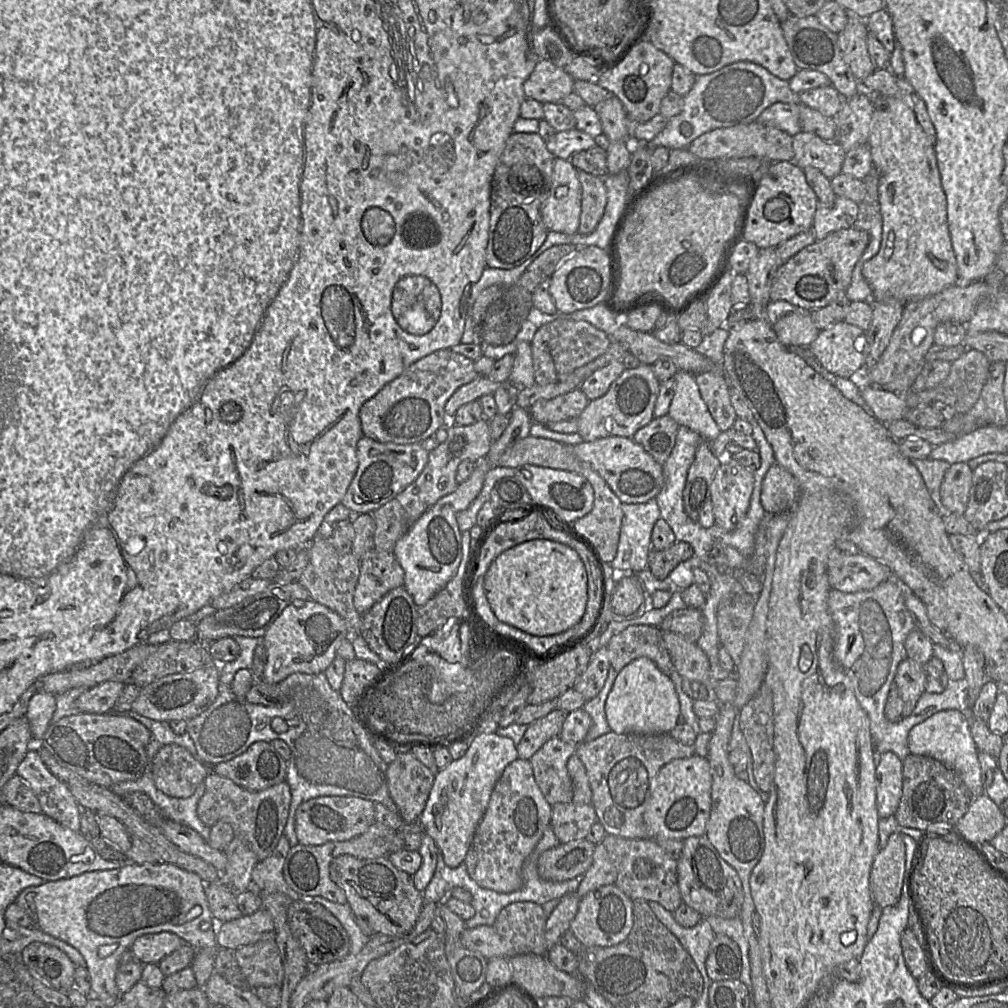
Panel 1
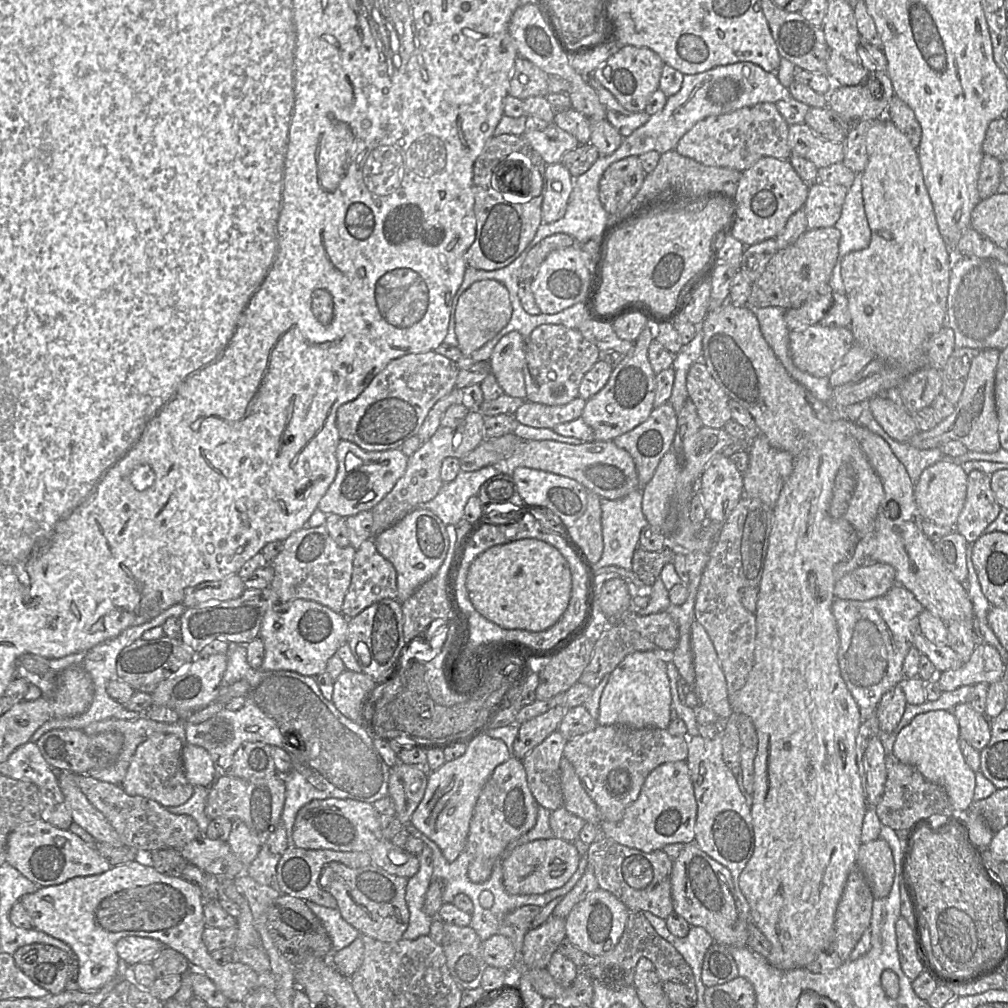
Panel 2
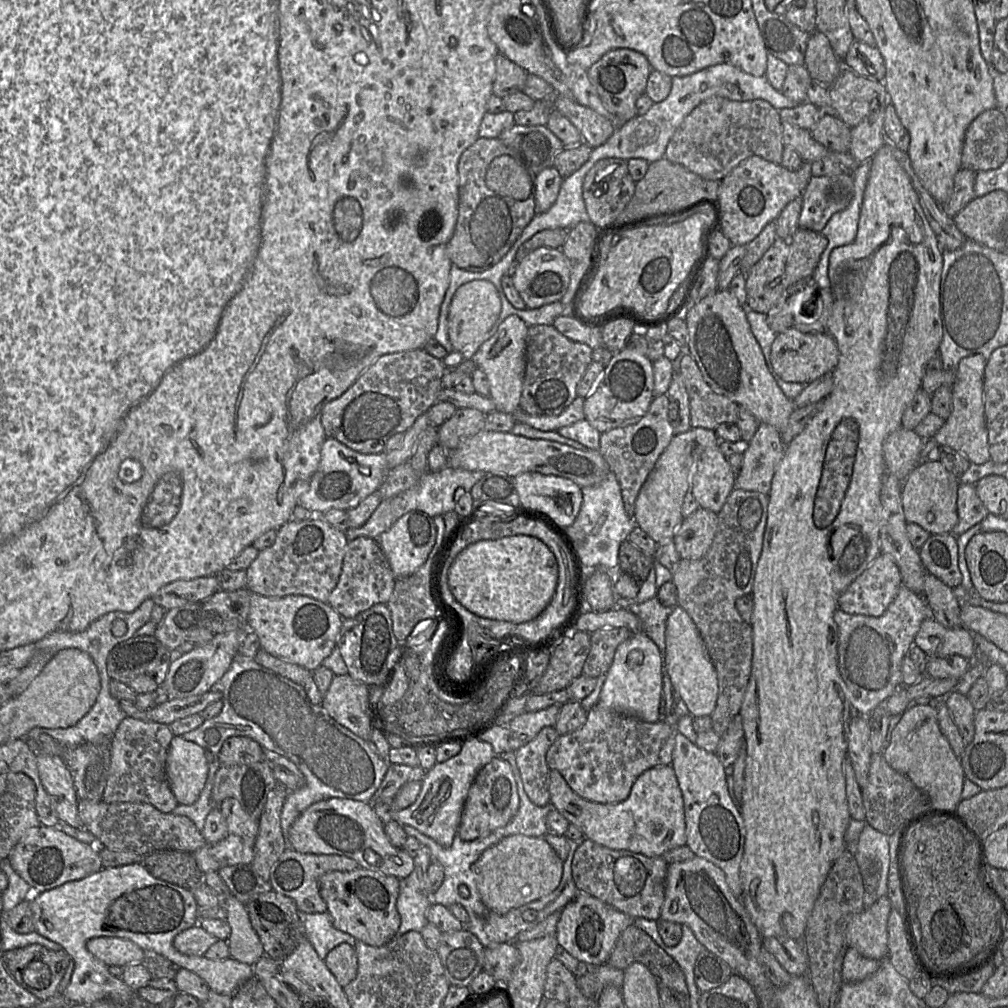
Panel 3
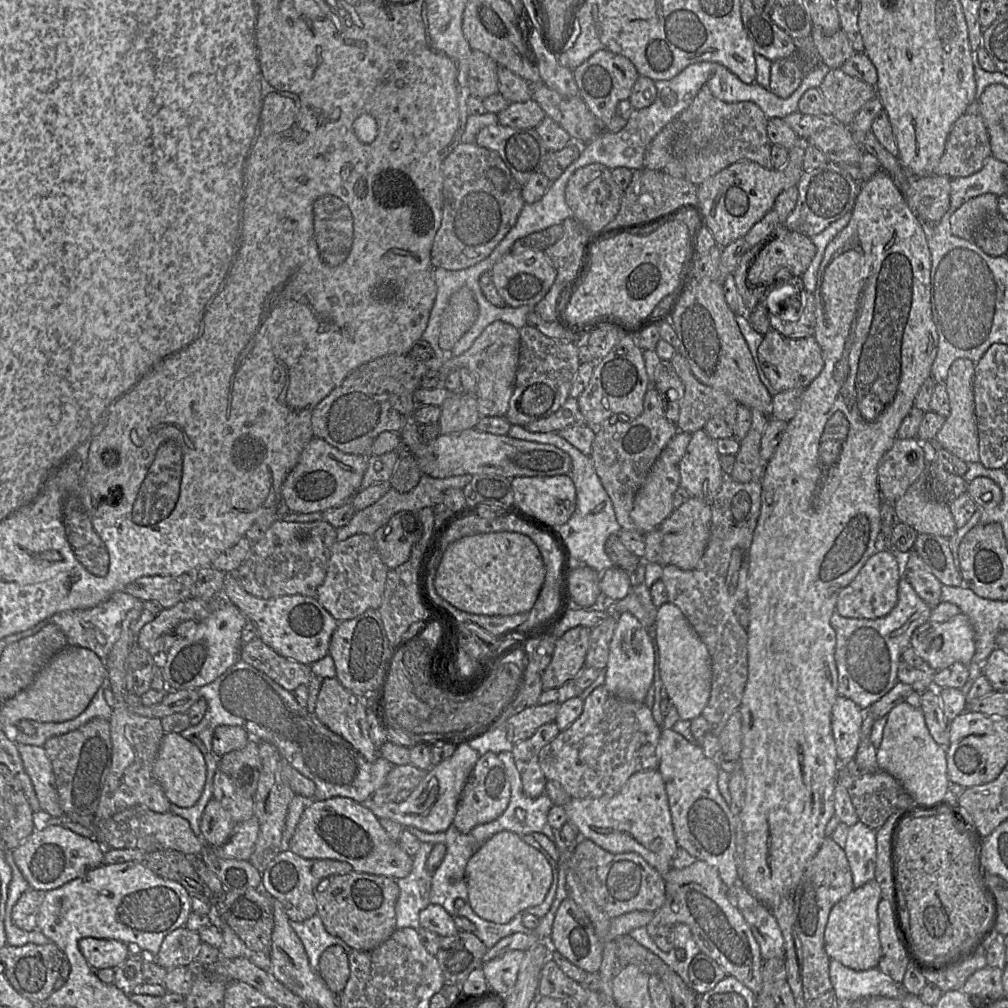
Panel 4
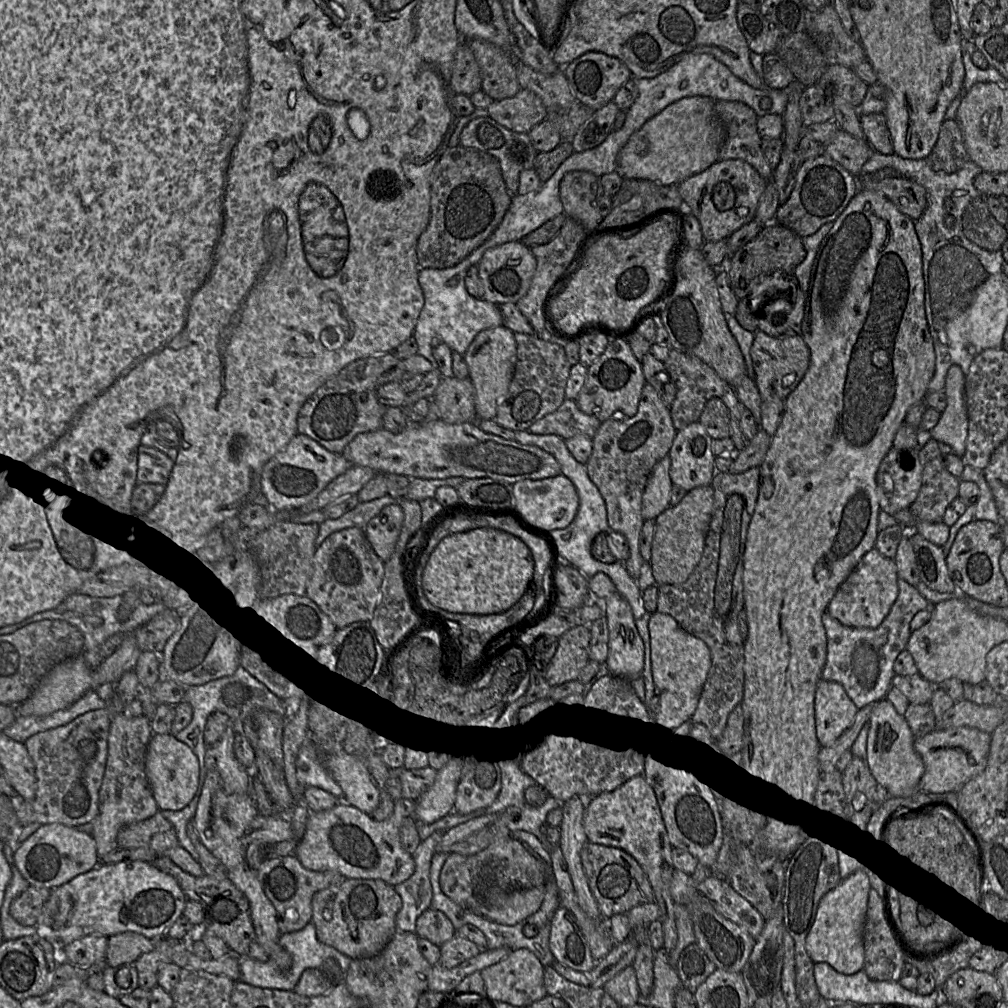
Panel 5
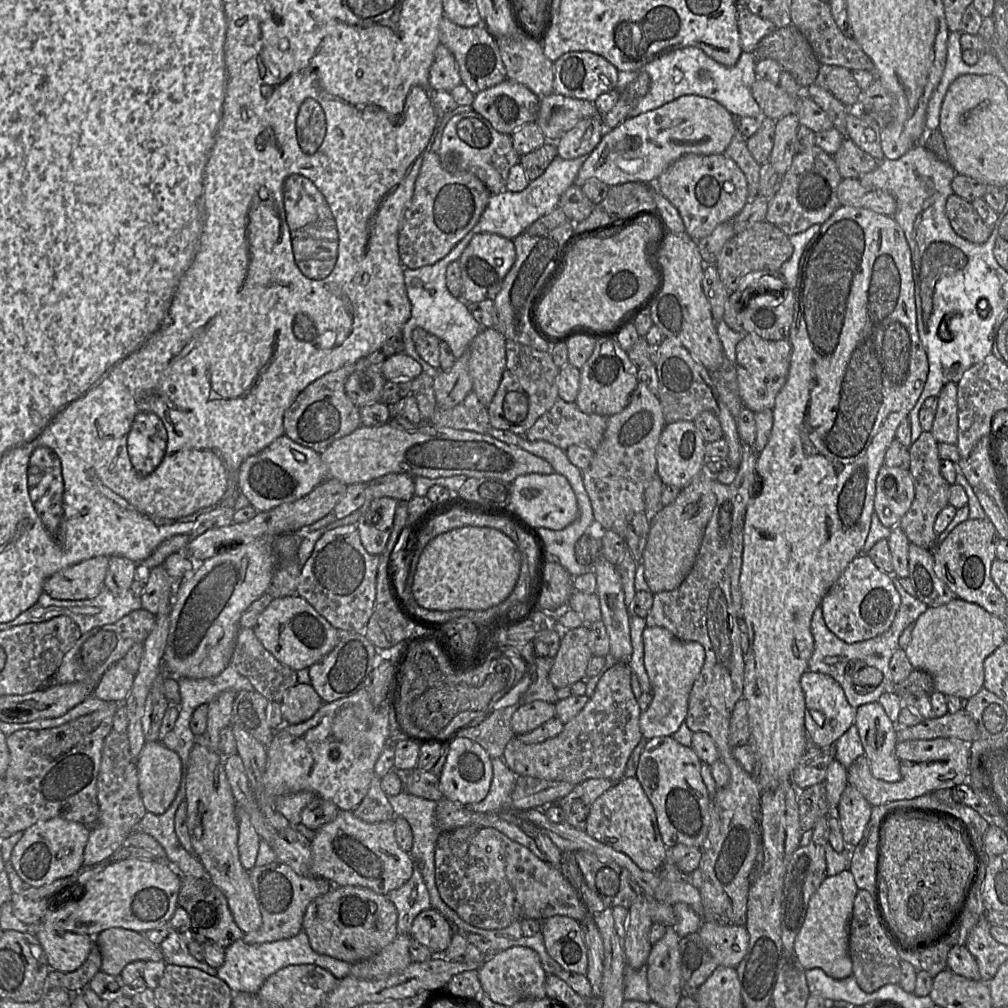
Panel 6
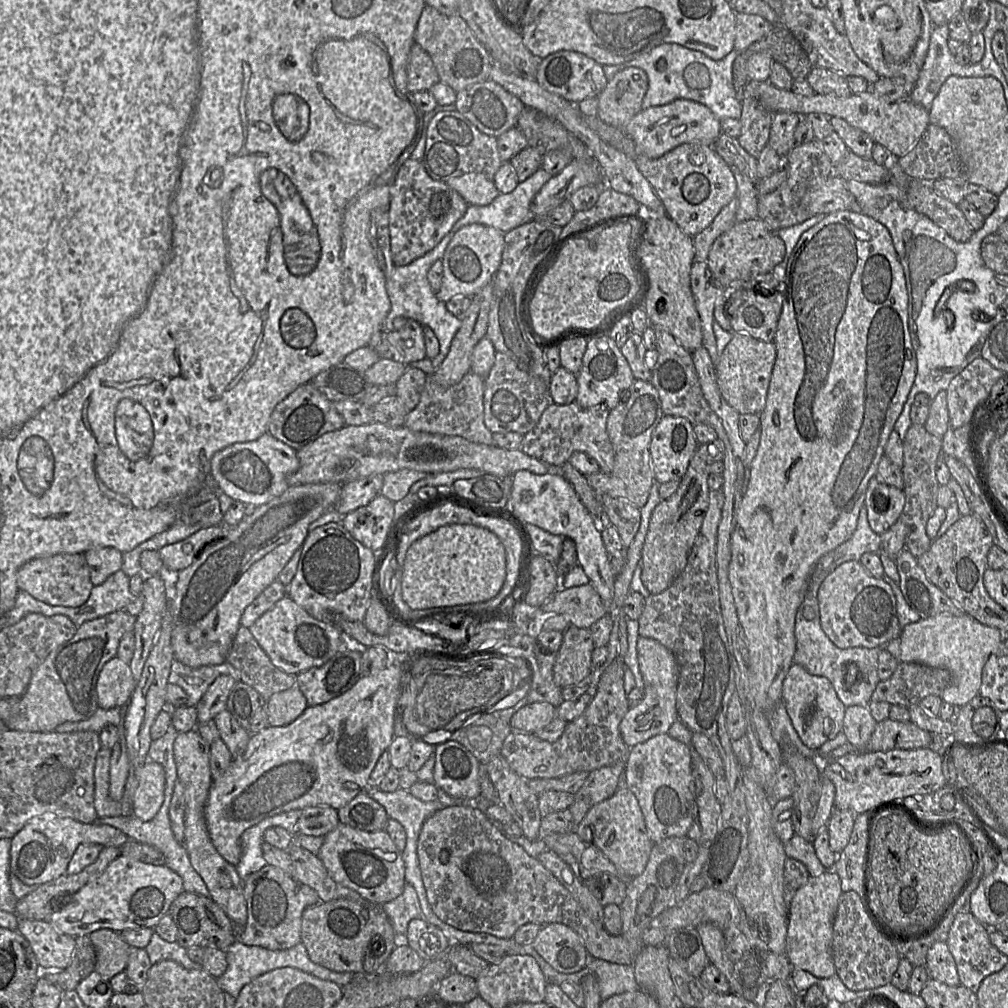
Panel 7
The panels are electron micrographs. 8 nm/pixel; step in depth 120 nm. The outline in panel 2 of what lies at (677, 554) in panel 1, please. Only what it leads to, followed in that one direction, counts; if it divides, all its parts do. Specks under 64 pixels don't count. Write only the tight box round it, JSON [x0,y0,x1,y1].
[631,546,675,586]

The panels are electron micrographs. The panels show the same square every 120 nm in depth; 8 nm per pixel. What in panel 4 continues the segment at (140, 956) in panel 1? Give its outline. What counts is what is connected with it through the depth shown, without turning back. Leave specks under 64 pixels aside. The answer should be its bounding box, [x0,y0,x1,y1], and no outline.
[78,937,132,971]

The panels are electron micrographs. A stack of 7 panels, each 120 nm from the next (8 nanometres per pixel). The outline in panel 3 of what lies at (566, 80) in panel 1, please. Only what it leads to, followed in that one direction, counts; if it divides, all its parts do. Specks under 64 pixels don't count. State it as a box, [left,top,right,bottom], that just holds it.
[492,53,528,98]

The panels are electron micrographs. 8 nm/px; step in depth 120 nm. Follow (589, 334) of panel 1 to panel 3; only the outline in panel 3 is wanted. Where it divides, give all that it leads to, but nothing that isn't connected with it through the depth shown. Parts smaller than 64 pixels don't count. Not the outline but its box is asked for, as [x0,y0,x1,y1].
[519,325,593,416]

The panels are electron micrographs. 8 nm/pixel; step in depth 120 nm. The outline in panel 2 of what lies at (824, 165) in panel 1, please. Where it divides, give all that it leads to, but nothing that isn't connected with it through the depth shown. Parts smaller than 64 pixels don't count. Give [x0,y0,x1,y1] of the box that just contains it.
[788,123,844,168]

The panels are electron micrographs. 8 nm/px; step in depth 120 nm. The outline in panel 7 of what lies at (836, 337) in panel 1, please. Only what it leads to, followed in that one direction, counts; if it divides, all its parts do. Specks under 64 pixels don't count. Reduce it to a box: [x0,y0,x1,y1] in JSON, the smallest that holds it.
[715,333,777,414]

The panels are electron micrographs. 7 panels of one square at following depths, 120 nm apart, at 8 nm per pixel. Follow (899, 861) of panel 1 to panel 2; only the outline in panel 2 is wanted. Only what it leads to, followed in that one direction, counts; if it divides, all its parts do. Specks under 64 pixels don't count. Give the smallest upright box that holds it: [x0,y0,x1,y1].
[856,839,896,898]

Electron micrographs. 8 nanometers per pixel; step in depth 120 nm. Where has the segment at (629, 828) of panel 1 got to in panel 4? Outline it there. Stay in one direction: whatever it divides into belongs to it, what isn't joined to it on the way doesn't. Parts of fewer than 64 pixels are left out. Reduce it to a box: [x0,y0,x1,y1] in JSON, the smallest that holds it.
[539,685,661,798]

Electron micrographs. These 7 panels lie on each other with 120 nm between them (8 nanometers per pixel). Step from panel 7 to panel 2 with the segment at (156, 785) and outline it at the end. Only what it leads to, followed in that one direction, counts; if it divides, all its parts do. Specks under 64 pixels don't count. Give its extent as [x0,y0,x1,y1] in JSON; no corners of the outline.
[182,743,216,787]

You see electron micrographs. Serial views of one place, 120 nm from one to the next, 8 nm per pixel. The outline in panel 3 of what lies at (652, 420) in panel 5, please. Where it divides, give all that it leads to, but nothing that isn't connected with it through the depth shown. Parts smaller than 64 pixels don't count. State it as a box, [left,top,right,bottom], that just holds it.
[598,395,674,518]

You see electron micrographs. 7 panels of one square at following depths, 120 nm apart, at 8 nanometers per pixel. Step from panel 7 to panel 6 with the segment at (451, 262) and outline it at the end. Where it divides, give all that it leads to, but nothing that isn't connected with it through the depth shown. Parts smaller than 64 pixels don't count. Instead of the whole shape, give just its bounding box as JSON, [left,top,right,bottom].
[458,233,516,303]

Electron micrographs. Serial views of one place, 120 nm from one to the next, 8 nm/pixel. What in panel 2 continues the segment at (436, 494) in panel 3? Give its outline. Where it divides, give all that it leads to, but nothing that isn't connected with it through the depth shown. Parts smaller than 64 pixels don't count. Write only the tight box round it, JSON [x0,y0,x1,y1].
[416,466,500,525]

